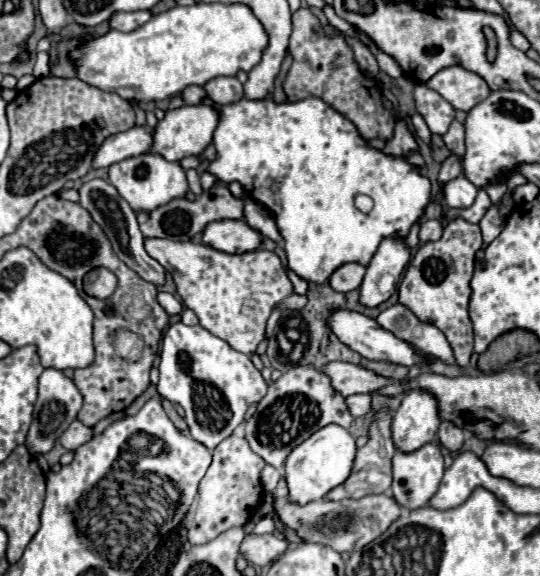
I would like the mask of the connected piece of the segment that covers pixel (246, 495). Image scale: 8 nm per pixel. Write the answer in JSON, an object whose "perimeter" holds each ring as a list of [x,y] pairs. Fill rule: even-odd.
{"perimeter":[[[228,437],[228,441],[222,441],[214,453],[212,453],[212,465],[208,473],[204,475],[204,481],[200,483],[200,493],[198,493],[198,507],[194,513],[194,519],[188,527],[188,541],[192,545],[202,545],[212,539],[216,539],[220,533],[226,529],[236,529],[242,527],[254,513],[260,495],[262,495],[262,485],[260,485],[260,471],[266,465],[262,457],[252,453],[250,445],[242,437]]]}

